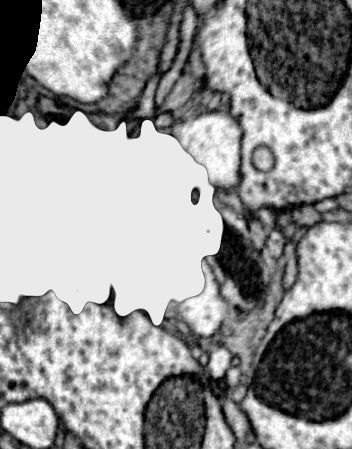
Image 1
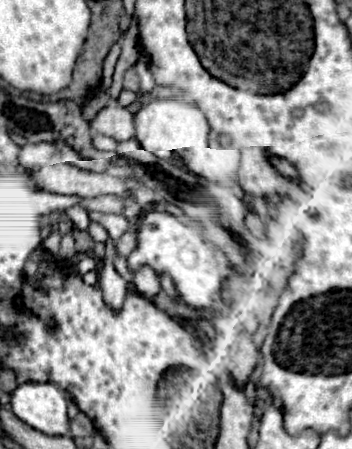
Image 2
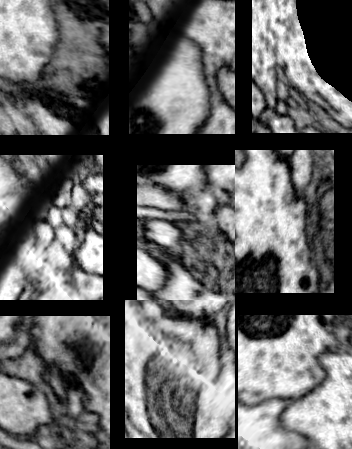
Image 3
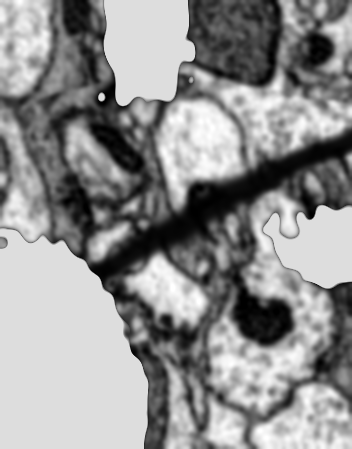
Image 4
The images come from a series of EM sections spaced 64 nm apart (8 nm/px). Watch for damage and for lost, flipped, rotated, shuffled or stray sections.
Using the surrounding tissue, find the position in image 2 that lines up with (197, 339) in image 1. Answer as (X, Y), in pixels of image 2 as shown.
(196, 317)

